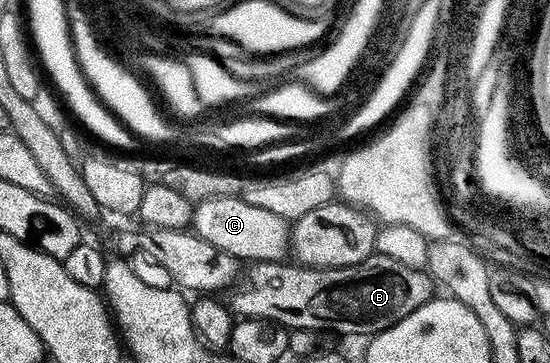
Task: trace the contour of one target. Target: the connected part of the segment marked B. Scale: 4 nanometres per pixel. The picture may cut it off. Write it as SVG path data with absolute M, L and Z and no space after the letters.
M376 253L373 256L367 257L362 263L354 263L353 265L347 265L346 267L338 267L337 269L313 269L311 267L305 267L299 263L281 263L279 261L257 261L251 266L252 269L248 273L248 281L241 280L239 284L235 286L227 294L226 304L229 309L237 318L243 319L246 317L253 317L254 319L266 319L267 321L273 321L279 325L284 326L285 329L291 331L293 329L312 329L316 333L323 333L325 335L337 335L341 333L344 337L372 337L375 333L380 335L387 334L388 330L393 329L402 319L406 319L406 315L410 315L414 311L418 311L418 307L422 307L426 302L433 300L434 282L427 272L421 269L414 269L412 267L406 267L402 263L398 263L398 259L390 259L386 255Z

